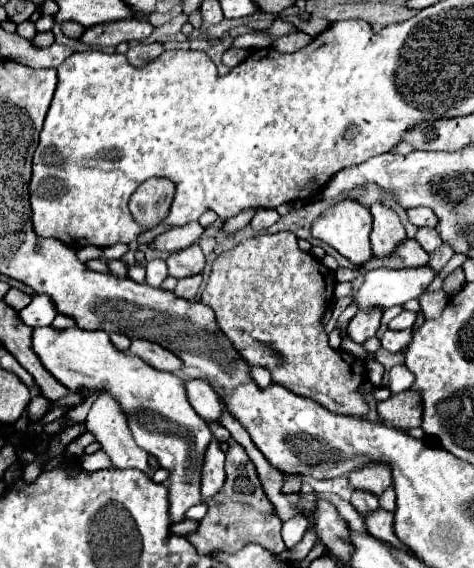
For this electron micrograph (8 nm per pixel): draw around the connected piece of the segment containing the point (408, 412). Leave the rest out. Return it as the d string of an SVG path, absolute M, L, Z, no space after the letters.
M401 392L389 396L385 402L377 404L379 418L393 428L411 430L421 424L421 402L417 400L417 392Z

